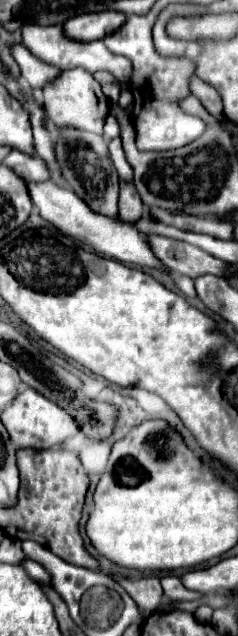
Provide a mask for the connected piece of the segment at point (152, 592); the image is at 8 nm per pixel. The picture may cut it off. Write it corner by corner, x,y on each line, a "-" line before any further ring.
110,574
128,594
130,598
138,604
138,610
142,612
142,618
146,620
152,612
156,612
164,600
164,592
162,592
162,586
160,586
160,578
156,576
148,576
148,578
136,578
134,582
132,580
126,580
124,576
120,574

